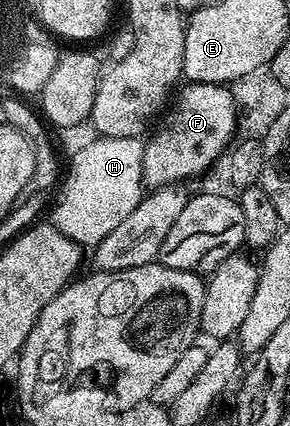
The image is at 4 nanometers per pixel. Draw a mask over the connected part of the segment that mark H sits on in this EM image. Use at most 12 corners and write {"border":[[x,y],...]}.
{"border":[[138,136],[71,160],[50,223],[100,244],[145,195]]}

